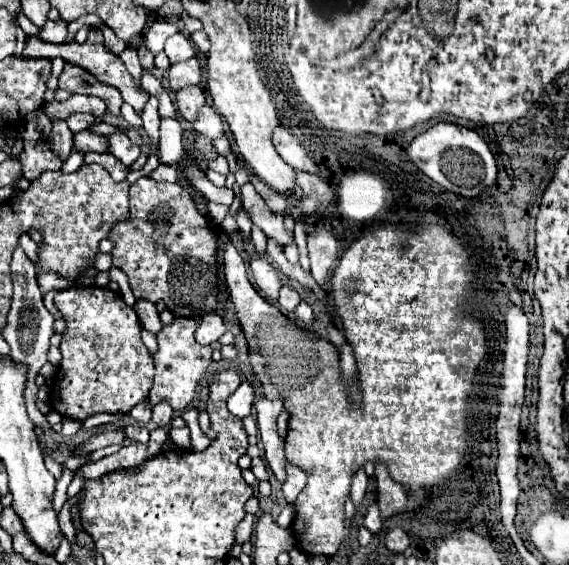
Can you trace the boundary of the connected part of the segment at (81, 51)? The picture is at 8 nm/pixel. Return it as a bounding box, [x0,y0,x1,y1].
[21,28,149,114]

